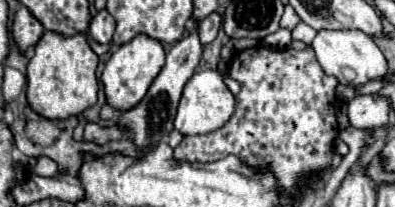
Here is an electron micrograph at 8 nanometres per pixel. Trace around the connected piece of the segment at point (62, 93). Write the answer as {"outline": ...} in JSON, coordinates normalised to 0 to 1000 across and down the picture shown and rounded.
{"outline":[[[114,150],[89,217],[89,256],[68,314],[68,478],[84,536],[119,575],[165,575],[180,556],[205,556],[220,517],[246,498],[246,343],[251,275],[225,227],[220,179],[195,159],[185,179],[165,179],[154,159]]]}

